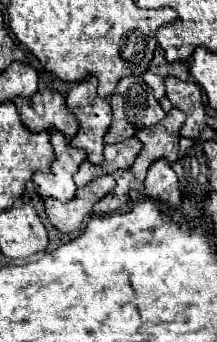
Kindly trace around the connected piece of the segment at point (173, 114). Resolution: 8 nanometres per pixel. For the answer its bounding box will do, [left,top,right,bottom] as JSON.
[131,108,185,182]

